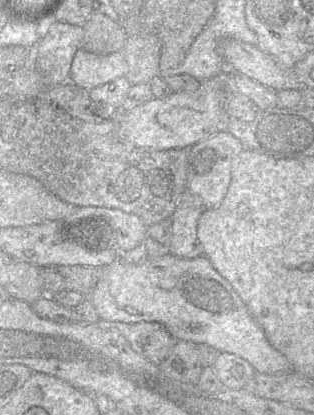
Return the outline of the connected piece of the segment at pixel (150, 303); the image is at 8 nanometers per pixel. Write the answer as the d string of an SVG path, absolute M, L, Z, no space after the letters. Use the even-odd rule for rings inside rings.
M170 253L133 264L122 257L100 268L98 282L86 297L101 320L138 323L158 322L178 341L211 346L248 361L257 373L292 372L287 358L269 343L247 306L230 283L201 255L183 259Z

